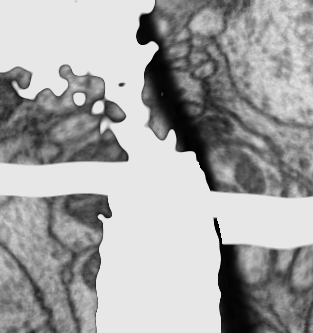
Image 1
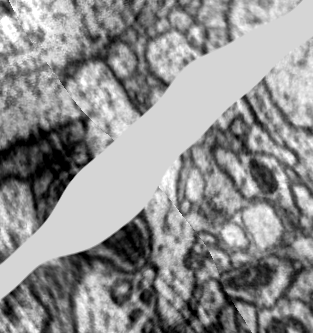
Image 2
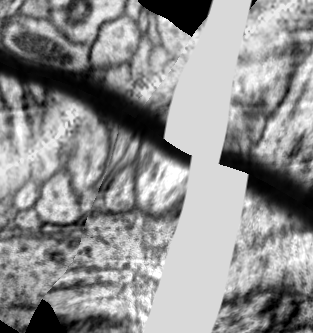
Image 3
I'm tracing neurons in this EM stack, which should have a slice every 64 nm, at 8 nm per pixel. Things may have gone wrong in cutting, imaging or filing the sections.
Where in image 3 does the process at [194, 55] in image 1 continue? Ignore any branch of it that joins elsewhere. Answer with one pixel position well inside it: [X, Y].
[27, 220]

